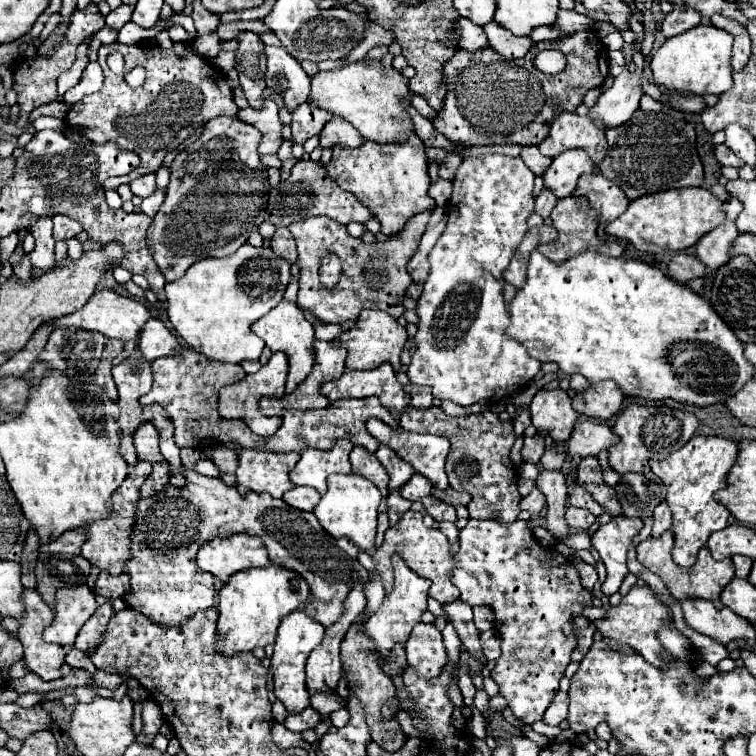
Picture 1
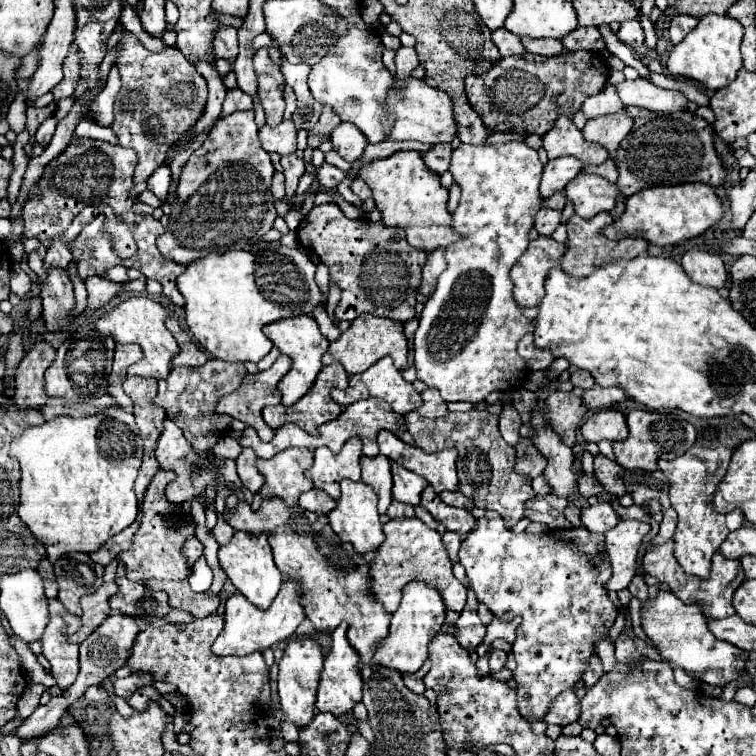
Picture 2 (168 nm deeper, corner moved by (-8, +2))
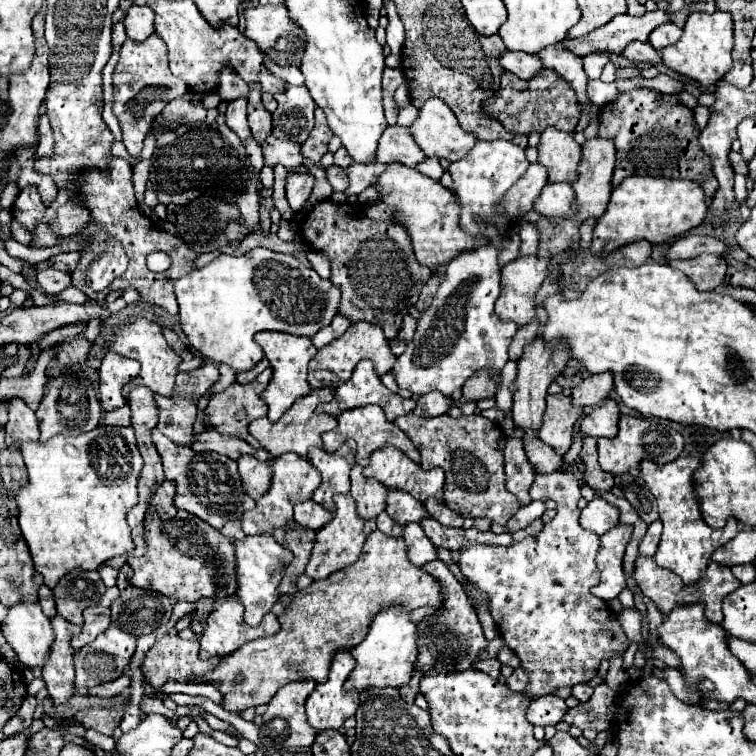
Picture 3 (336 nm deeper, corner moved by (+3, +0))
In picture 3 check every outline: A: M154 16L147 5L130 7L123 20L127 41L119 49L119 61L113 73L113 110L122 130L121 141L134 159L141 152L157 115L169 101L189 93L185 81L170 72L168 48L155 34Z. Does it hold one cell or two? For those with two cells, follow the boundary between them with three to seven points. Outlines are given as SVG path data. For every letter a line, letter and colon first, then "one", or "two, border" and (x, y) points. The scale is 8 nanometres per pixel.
A: two, border (154, 34), (139, 42), (127, 40)

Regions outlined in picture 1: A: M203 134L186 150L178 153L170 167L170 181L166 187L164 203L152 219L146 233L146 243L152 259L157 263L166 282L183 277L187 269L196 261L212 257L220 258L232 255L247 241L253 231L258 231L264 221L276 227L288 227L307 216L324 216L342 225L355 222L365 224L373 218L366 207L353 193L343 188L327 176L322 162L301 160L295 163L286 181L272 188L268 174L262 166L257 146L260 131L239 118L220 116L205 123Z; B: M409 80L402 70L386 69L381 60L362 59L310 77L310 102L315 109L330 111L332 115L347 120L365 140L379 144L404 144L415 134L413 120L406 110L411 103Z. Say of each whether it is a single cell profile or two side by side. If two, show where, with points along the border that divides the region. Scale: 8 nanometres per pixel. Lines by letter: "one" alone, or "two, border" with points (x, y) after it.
A: two, border (271, 187), (267, 194), (265, 220)
B: one

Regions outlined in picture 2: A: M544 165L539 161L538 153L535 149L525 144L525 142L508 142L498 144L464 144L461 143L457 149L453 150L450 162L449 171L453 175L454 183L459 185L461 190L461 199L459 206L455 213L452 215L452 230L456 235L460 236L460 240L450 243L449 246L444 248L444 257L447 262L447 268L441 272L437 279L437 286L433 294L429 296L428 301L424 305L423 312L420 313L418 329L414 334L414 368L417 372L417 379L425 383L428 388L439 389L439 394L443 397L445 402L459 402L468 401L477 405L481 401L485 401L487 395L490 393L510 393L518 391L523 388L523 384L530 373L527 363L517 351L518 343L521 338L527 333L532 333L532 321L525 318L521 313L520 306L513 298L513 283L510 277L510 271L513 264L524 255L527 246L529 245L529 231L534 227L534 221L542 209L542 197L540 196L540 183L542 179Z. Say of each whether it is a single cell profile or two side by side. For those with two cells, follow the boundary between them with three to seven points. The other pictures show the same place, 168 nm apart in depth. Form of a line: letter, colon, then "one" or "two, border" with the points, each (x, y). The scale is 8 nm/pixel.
A: one

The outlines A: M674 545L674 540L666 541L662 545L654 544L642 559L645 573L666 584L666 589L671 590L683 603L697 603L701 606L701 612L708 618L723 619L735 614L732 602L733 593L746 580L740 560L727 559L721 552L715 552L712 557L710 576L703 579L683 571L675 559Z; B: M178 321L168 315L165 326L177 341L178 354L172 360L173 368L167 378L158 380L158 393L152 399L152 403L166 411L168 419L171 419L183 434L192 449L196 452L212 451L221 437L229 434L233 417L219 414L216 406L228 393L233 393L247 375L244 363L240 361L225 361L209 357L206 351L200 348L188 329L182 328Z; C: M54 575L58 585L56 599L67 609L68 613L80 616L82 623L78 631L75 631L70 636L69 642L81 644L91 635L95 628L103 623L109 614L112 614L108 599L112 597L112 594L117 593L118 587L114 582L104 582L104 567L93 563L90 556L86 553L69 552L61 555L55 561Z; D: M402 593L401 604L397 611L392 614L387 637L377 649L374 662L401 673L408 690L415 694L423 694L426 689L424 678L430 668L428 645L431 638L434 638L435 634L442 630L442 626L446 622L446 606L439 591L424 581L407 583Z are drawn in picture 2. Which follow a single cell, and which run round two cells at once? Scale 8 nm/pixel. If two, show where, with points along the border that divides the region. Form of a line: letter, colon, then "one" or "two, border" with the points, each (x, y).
A: one
B: two, border (209, 357), (204, 363), (197, 366), (174, 366)
C: two, border (103, 581), (93, 592), (85, 594), (79, 599), (80, 616)
D: two, border (427, 660), (412, 673), (402, 674)

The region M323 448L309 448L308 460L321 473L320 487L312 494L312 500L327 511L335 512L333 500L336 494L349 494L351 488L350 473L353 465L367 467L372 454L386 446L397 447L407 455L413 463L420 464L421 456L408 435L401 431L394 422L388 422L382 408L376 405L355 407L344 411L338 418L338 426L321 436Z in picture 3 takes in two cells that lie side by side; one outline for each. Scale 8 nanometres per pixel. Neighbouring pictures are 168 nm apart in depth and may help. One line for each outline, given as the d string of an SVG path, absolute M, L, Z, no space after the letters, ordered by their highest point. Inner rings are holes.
M366 405L363 407L355 407L349 411L344 411L338 418L338 426L331 431L324 432L321 436L323 441L323 449L327 453L339 451L343 443L348 439L353 439L357 444L356 462L360 467L367 467L372 454L386 446L397 447L401 453L407 455L413 463L420 464L421 456L418 448L414 446L408 435L401 431L394 422L388 422L382 408L376 405Z
M353 439L346 440L339 451L327 453L323 448L309 448L308 460L321 473L320 487L312 494L312 500L327 511L335 512L333 500L336 494L349 494L350 473L356 462L357 444Z

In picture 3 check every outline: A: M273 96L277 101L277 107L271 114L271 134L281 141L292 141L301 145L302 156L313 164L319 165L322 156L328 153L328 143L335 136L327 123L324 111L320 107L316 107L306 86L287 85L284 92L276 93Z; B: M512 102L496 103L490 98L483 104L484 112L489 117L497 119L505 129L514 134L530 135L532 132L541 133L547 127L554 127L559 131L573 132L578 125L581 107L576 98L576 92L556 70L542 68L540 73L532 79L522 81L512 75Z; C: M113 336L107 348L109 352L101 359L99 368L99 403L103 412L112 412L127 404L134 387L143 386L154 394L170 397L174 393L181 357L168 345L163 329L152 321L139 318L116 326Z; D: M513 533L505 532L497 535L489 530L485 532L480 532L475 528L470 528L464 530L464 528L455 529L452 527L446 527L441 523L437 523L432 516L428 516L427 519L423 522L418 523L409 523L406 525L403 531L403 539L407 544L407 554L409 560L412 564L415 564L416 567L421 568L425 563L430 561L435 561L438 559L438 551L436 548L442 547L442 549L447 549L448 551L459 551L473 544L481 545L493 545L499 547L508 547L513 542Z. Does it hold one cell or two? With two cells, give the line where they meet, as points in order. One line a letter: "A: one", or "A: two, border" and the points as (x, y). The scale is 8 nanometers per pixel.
A: two, border (317, 108), (314, 111), (313, 126), (301, 145)
B: one
C: two, border (108, 350), (133, 358), (139, 363), (138, 374), (122, 386), (121, 393), (126, 400)
D: two, border (420, 524), (425, 536), (437, 547)

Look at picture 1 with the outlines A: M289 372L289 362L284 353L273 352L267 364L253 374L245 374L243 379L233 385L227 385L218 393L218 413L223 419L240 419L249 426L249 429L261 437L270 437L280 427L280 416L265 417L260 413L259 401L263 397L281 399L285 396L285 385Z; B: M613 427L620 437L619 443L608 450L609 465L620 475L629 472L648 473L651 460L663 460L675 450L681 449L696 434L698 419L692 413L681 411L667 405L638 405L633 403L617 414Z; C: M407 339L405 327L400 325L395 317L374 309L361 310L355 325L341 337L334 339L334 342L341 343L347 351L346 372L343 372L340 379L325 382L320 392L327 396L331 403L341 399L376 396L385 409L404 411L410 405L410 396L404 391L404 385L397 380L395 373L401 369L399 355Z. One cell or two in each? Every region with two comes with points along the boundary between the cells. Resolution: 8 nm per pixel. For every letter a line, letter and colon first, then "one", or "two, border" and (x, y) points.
A: one
B: one
C: two, border (346, 370), (369, 369), (385, 361), (390, 364), (395, 372)

